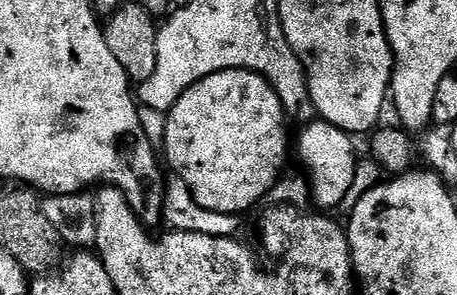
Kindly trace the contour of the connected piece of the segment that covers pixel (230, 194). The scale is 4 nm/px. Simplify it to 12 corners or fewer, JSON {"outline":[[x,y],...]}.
{"outline":[[216,70],[169,107],[164,161],[241,216],[282,177],[279,96]]}

